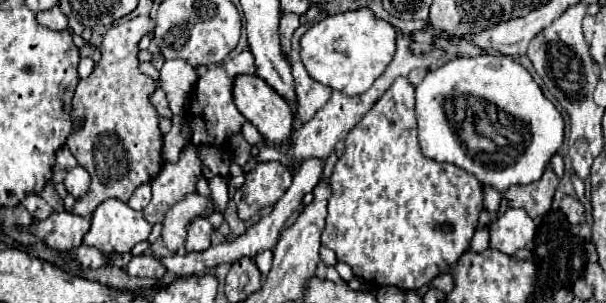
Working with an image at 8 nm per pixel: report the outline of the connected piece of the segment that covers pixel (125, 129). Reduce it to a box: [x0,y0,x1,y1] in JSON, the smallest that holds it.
[66,16,164,218]

